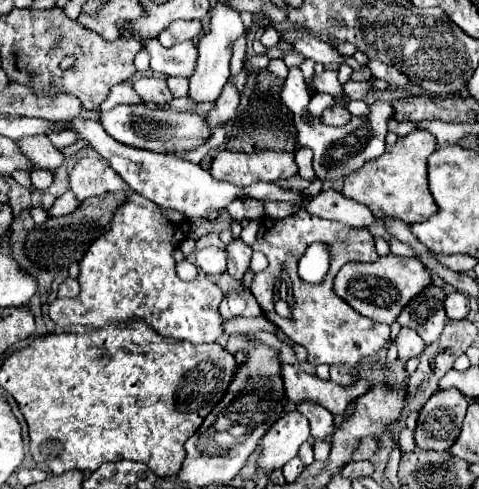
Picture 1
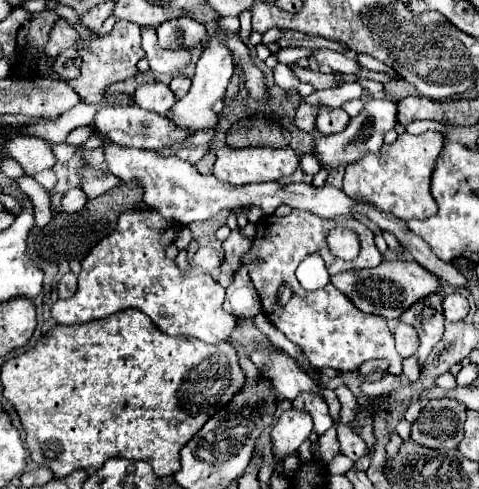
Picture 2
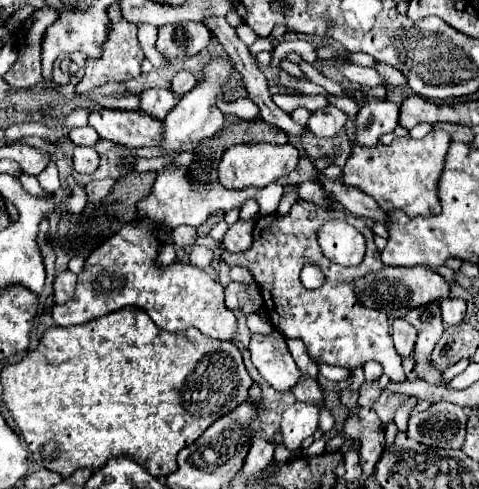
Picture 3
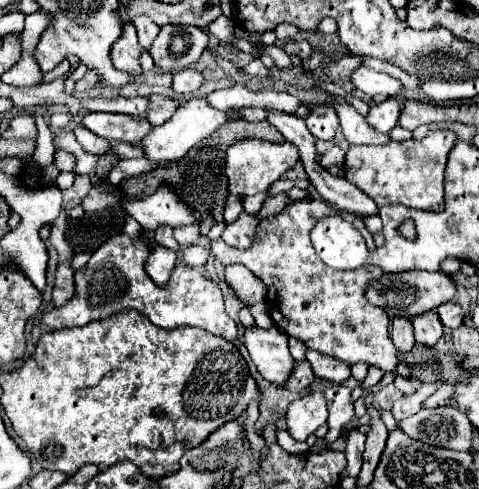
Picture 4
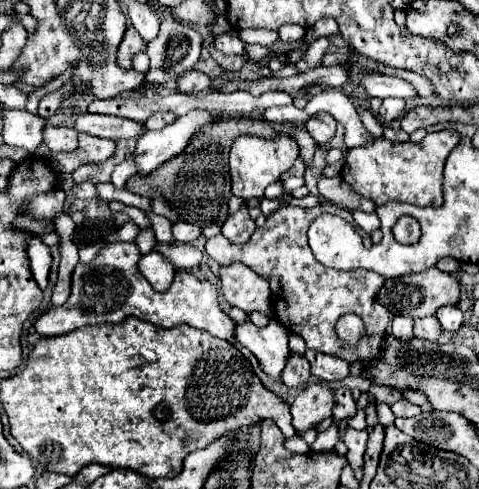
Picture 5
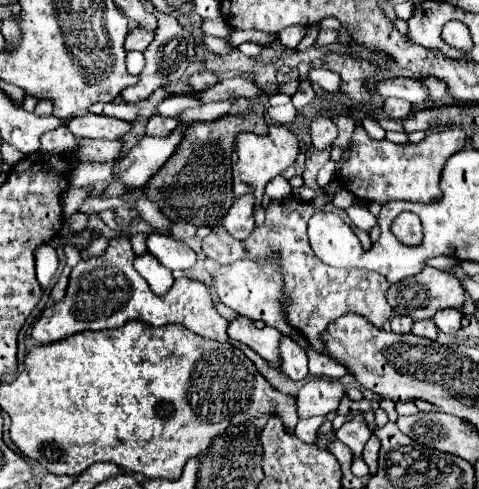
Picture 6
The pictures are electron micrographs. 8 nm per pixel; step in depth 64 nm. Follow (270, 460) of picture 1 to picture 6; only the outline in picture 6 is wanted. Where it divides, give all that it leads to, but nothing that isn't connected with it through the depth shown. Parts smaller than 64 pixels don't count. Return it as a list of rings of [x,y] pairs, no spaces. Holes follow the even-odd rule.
[[[314,378],[306,382],[298,392],[298,416],[326,416],[338,408],[346,390],[342,382],[328,380],[328,378]]]

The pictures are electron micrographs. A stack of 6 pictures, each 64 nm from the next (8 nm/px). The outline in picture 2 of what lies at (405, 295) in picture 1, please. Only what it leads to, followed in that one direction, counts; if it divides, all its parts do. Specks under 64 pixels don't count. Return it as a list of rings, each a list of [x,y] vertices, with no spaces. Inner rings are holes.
[[[382,262],[378,268],[372,270],[356,270],[356,272],[344,272],[340,276],[332,276],[330,280],[340,288],[360,310],[370,314],[380,314],[386,320],[398,320],[402,312],[406,312],[412,304],[418,300],[438,294],[442,290],[442,282],[438,276],[428,272],[418,262]]]

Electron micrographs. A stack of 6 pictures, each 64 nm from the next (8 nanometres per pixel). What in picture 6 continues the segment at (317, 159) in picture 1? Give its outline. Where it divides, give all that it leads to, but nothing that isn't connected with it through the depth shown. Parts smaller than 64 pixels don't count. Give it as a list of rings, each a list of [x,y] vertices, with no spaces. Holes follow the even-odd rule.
[[[388,98],[384,102],[384,112],[388,118],[392,120],[406,120],[412,114],[412,104],[408,104],[408,100],[400,100],[400,98]]]

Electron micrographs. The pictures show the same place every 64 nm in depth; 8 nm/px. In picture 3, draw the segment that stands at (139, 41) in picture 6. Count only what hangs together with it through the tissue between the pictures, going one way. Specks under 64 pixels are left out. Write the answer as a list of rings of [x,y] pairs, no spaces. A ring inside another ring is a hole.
[[[115,2],[110,5],[108,10],[108,17],[112,22],[112,36],[108,38],[108,44],[104,44],[104,52],[100,60],[88,60],[86,62],[86,72],[84,78],[80,80],[80,84],[76,84],[76,92],[84,94],[90,92],[96,86],[102,86],[110,80],[118,80],[118,82],[126,82],[132,78],[138,78],[142,74],[142,60],[144,60],[144,52],[138,44],[137,25],[132,22],[126,22],[122,18],[119,3]]]

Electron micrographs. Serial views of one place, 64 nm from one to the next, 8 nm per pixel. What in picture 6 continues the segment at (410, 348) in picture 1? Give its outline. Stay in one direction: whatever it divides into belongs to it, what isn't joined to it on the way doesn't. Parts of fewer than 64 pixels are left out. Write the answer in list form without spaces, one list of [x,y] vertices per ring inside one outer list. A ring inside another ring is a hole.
[[[394,316],[392,318],[392,332],[396,334],[408,334],[412,328],[412,316]]]

